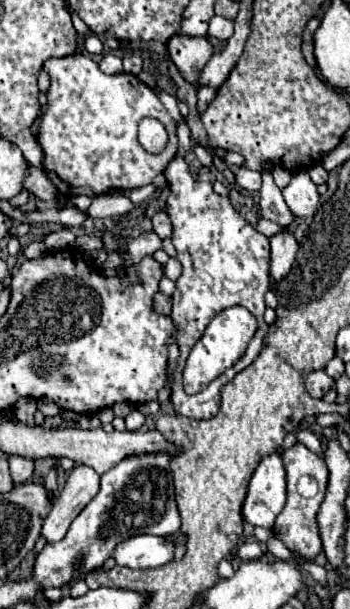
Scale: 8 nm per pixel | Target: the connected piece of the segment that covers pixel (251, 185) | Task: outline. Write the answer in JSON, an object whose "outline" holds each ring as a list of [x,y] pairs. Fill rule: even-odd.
{"outline":[[[239,167],[235,173],[235,181],[245,191],[259,191],[261,187],[261,173],[253,173],[251,169]]]}

